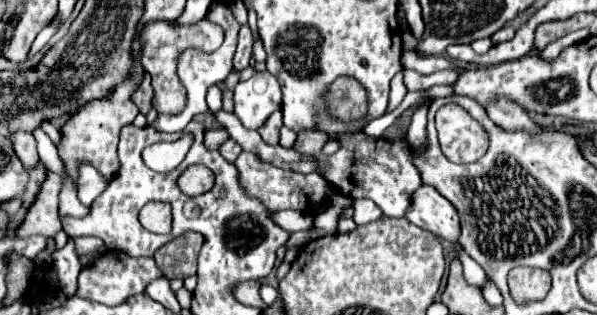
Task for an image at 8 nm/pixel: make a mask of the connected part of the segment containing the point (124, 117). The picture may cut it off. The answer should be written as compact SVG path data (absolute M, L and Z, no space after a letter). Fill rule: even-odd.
M138 34L134 38L134 70L130 74L128 80L124 80L110 98L104 98L104 100L92 100L92 104L86 104L82 106L82 110L78 110L62 128L62 142L58 146L58 152L60 156L64 158L66 162L66 168L70 172L70 176L76 180L78 174L76 174L76 166L78 162L90 162L94 168L98 168L108 180L114 178L116 170L120 170L120 162L116 158L116 146L118 146L118 134L120 130L130 124L136 116L138 116L138 108L134 106L134 102L130 100L132 96L132 90L140 84L140 78L142 78L142 72L144 68L140 66L138 62L138 56L140 56L140 40L138 40Z

